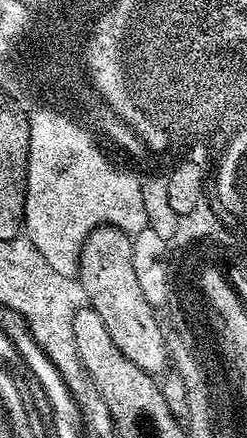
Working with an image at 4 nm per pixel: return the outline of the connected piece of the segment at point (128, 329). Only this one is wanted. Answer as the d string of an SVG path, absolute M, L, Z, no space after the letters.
M103 224L92 229L82 243L77 279L89 307L94 308L96 314L100 314L104 326L108 326L108 334L112 334L116 350L120 350L128 362L136 362L140 370L158 374L166 360L168 364L168 341L160 332L156 314L141 289L136 244L130 240L133 240L131 233L115 228L113 224Z

